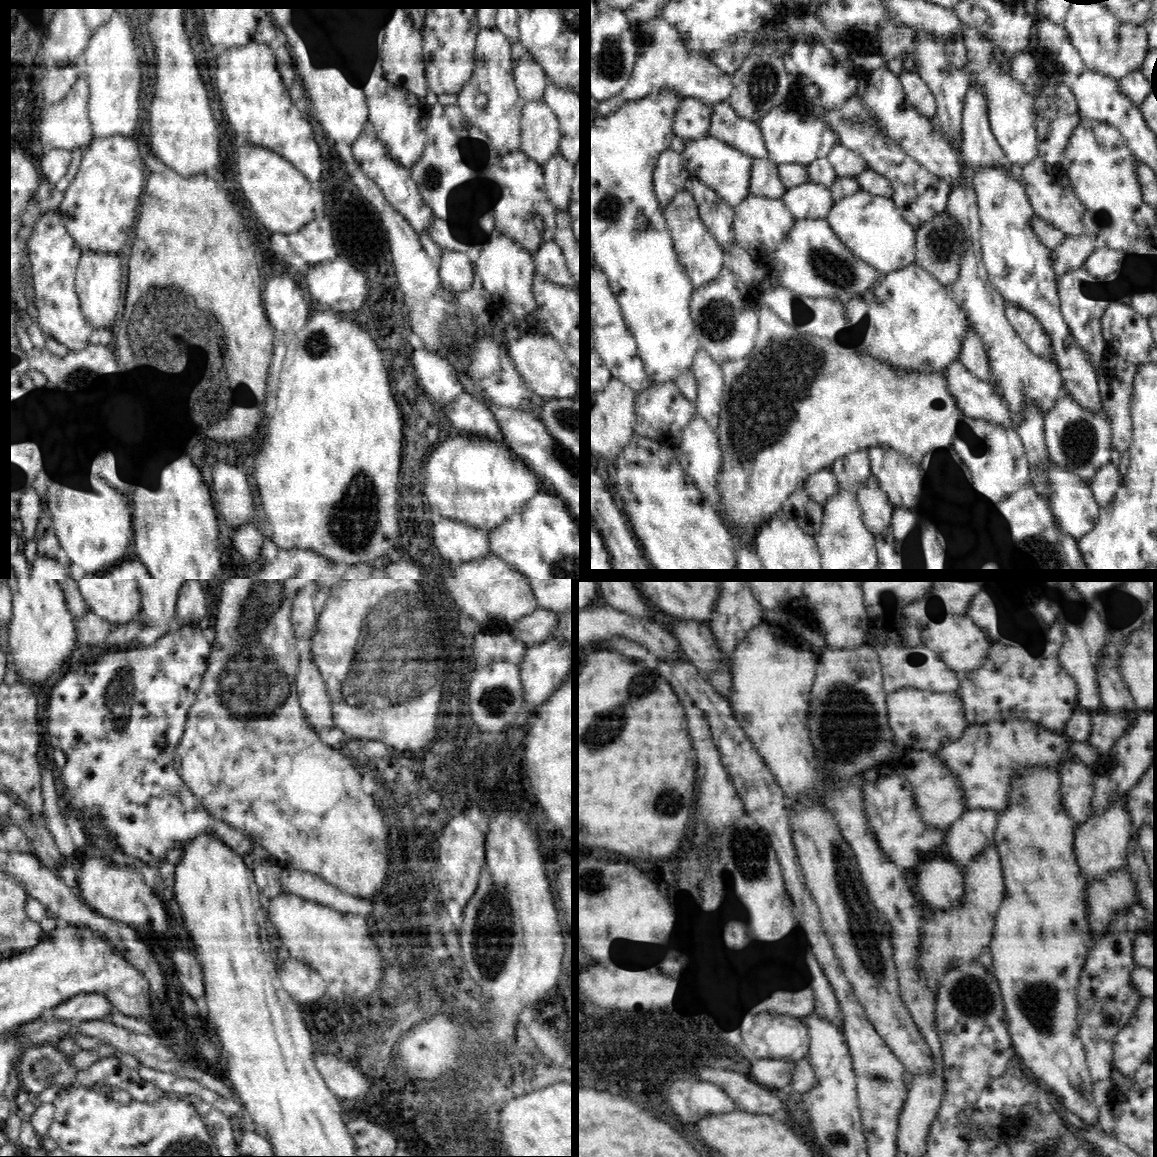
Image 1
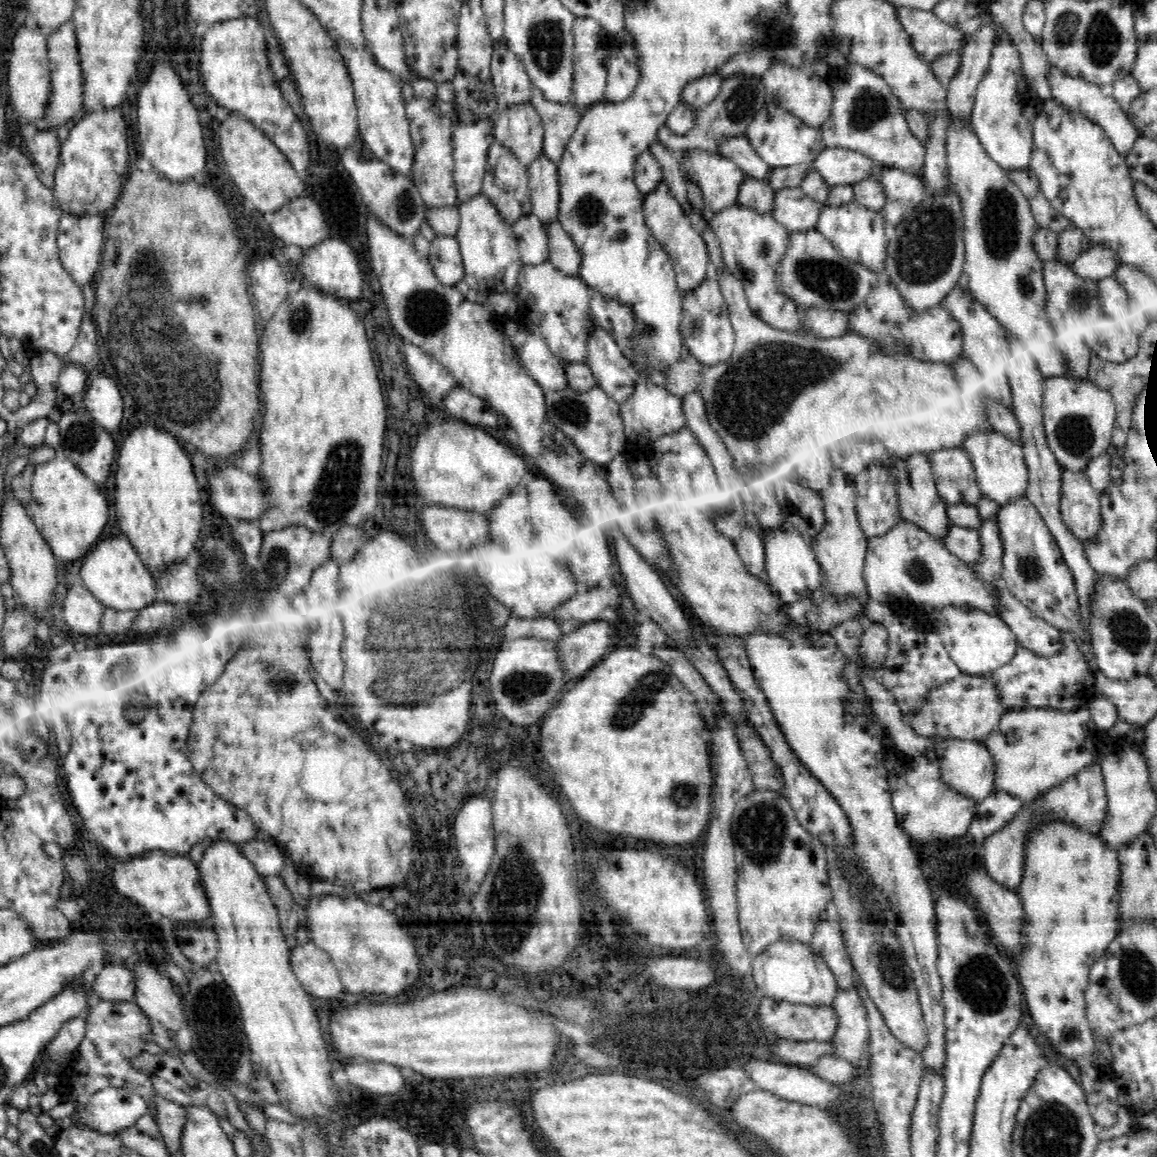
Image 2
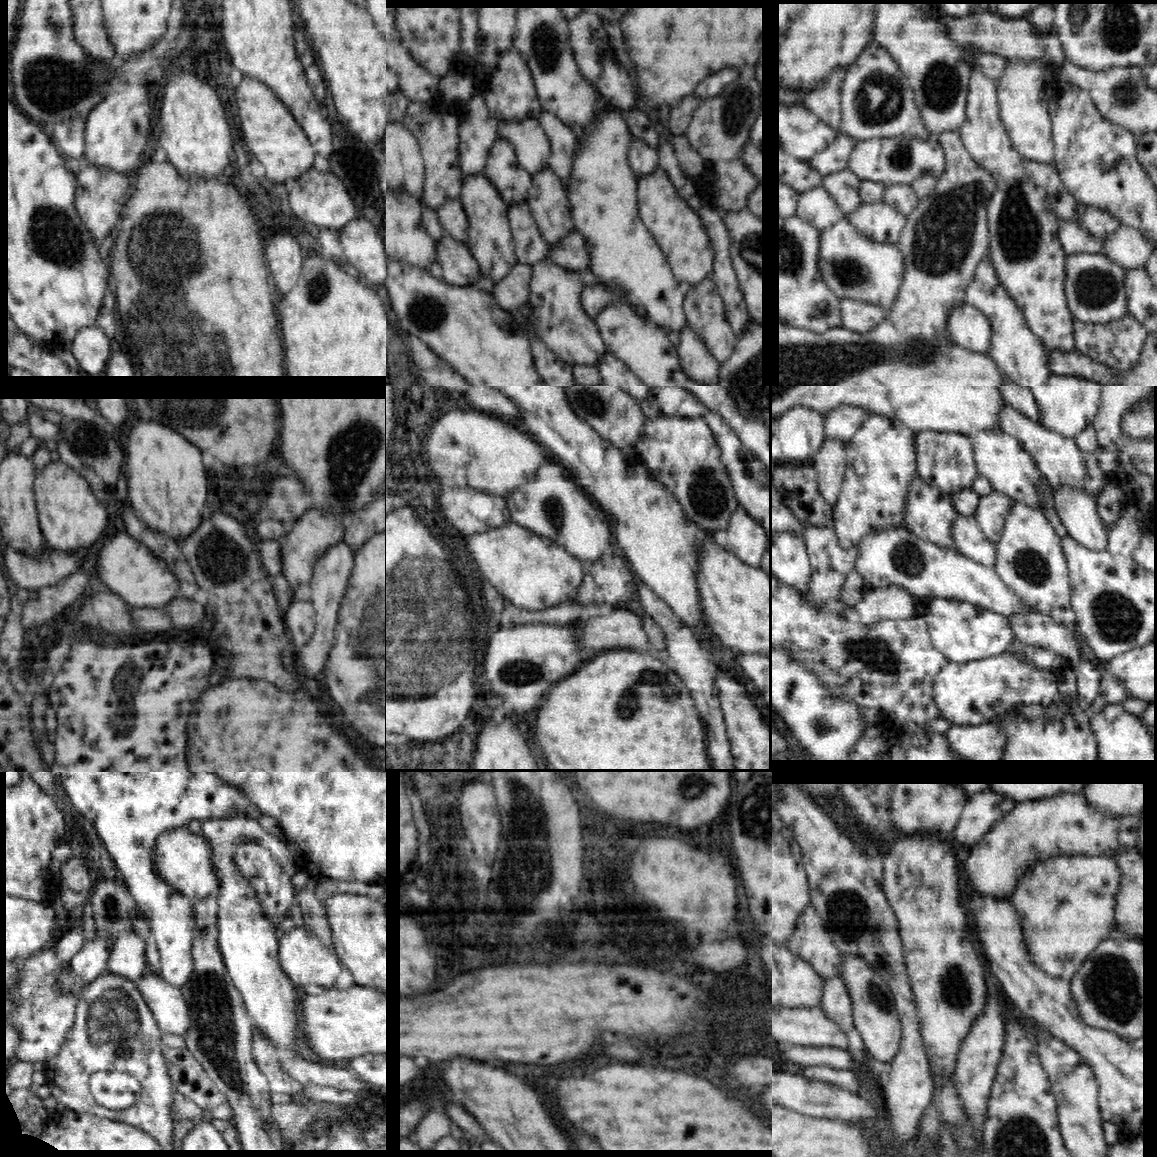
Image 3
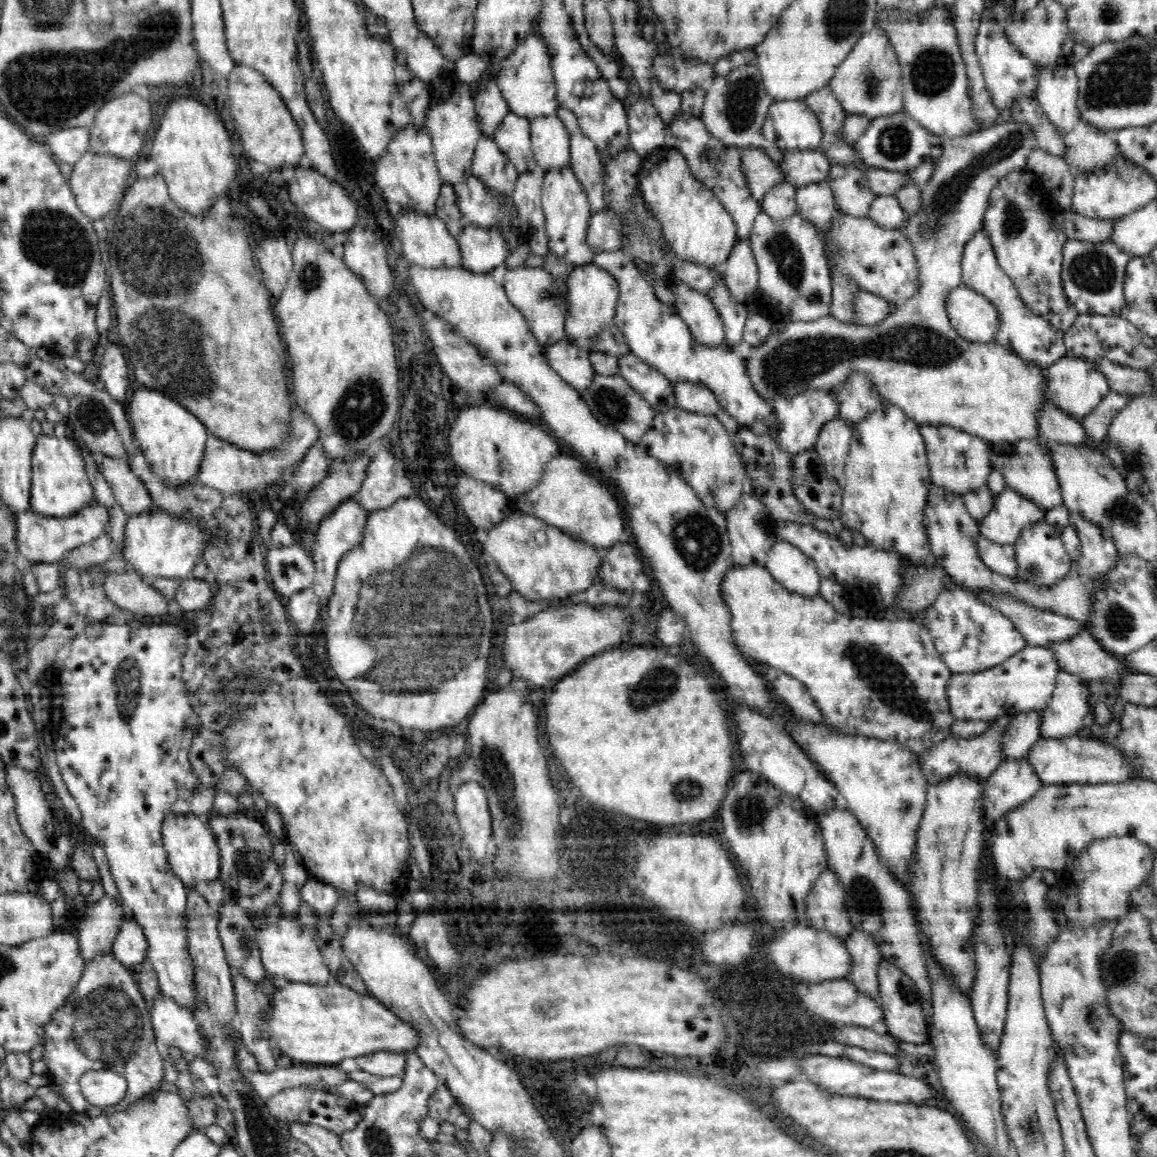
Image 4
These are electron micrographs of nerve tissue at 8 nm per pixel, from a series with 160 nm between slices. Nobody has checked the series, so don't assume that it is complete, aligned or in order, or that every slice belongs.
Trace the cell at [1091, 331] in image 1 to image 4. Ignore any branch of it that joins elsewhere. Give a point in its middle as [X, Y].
[1094, 273]

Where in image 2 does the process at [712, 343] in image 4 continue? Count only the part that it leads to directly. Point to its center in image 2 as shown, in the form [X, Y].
[687, 377]

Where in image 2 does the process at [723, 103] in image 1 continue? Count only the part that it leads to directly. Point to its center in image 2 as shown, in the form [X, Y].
[737, 148]

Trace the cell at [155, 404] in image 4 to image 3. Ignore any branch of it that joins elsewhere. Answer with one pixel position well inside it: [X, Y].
[167, 485]

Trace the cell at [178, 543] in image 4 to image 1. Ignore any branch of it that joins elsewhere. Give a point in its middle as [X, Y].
[110, 584]

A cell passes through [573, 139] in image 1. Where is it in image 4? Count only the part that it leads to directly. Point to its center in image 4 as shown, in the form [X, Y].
[585, 159]

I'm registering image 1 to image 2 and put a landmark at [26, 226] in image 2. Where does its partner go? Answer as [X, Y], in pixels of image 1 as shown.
[45, 232]

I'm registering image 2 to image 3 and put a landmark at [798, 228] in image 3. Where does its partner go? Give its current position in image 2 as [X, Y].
[782, 228]

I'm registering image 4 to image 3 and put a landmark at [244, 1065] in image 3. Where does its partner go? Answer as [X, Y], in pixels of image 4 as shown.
[239, 1072]

